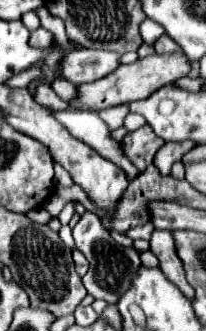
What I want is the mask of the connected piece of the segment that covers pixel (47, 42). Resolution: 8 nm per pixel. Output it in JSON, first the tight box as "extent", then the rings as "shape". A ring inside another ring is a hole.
{"extent":[29,28,53,48],"shape":[[[39,28],[39,30],[31,32],[29,44],[31,44],[31,46],[41,46],[41,48],[51,46],[51,44],[53,44],[53,34],[51,34],[49,30],[45,30],[45,28]]]}

